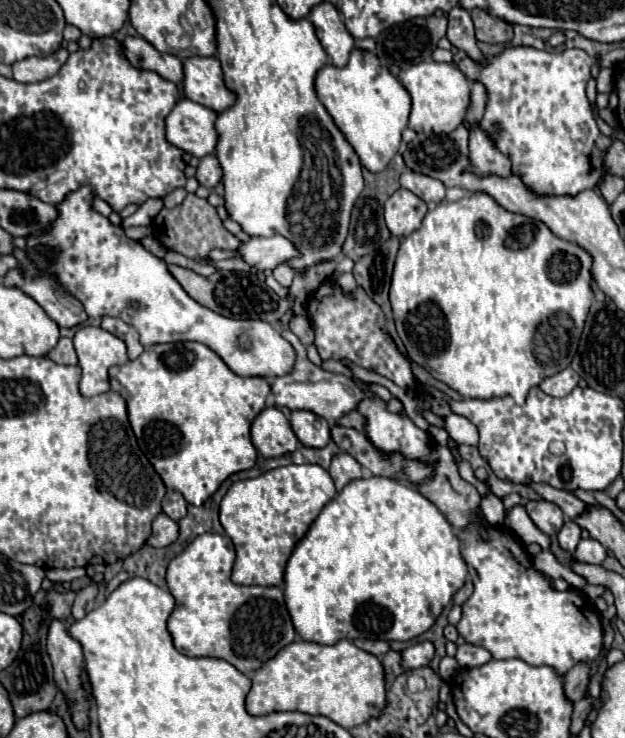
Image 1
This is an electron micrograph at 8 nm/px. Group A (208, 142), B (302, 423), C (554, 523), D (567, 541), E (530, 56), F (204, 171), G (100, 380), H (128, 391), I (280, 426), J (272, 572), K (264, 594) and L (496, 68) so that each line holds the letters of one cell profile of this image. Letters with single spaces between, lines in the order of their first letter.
A
B
C
D
E L
F
G
H
I
J
K

